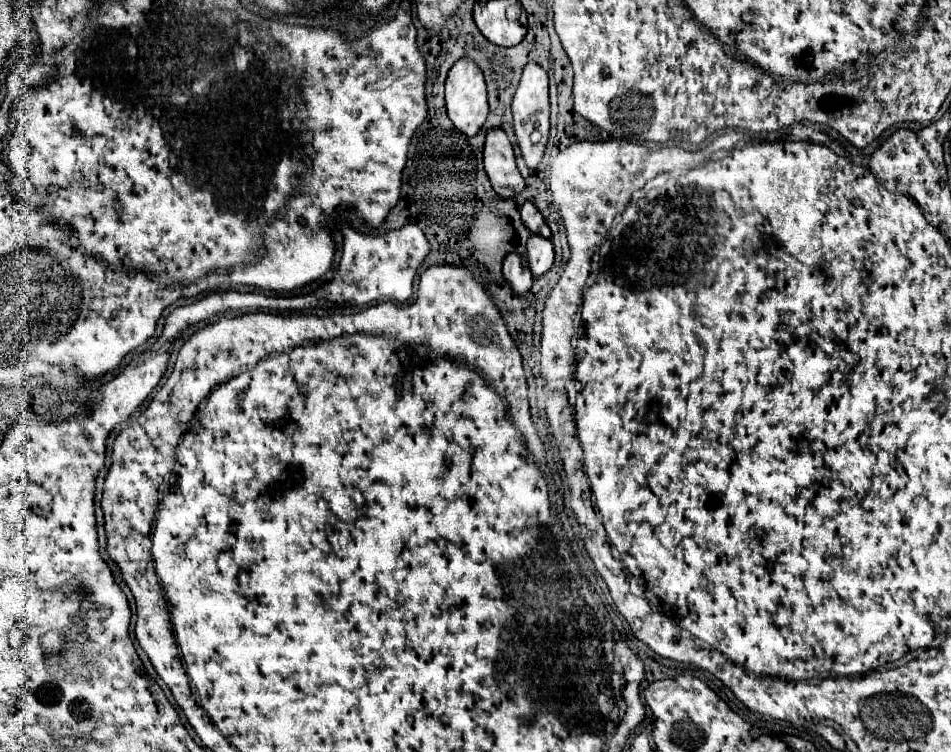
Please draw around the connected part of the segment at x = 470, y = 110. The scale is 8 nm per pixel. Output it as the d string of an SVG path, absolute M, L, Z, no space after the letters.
M461 58L453 64L445 82L445 102L453 126L473 138L489 114L485 80L473 60Z

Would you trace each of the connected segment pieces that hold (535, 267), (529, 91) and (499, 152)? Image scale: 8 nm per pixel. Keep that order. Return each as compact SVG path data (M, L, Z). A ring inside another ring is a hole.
M531 236L527 240L527 264L535 278L543 276L553 266L553 244L541 236Z
M529 62L523 68L523 76L515 90L511 110L513 110L513 128L523 160L527 168L537 168L549 136L549 82L547 82L547 72L539 64Z
M491 130L485 140L485 172L499 198L515 198L525 190L525 180L515 166L515 154L503 130Z

